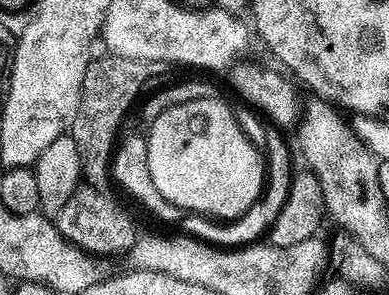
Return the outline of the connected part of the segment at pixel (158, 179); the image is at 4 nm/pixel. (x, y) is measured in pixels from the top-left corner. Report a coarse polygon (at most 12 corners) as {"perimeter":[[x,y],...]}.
{"perimeter":[[220,97],[167,108],[147,130],[159,196],[234,220],[266,159]]}

